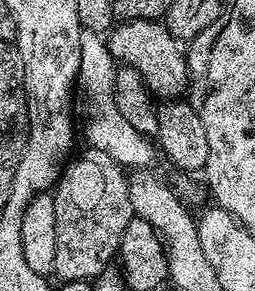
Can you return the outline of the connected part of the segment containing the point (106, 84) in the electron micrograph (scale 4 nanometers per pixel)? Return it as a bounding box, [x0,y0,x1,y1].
[78,31,157,169]

